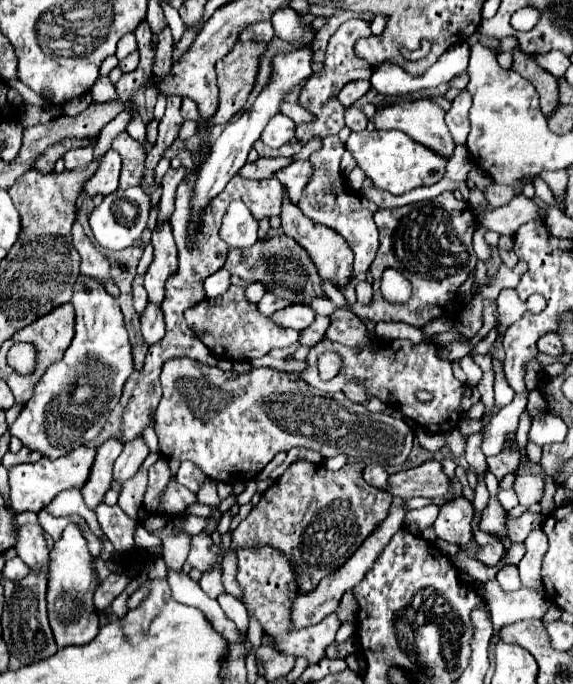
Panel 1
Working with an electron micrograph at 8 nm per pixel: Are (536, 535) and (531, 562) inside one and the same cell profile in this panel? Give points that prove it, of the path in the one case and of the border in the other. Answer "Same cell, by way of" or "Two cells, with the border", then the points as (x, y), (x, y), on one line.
Same cell, by way of (535, 549)

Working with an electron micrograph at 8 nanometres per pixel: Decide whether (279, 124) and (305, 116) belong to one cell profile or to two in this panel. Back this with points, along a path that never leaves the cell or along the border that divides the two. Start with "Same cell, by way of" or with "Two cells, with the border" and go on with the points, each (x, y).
Two cells, with the border (281, 113), (289, 116), (289, 118), (291, 118), (291, 120), (294, 120), (298, 125)

